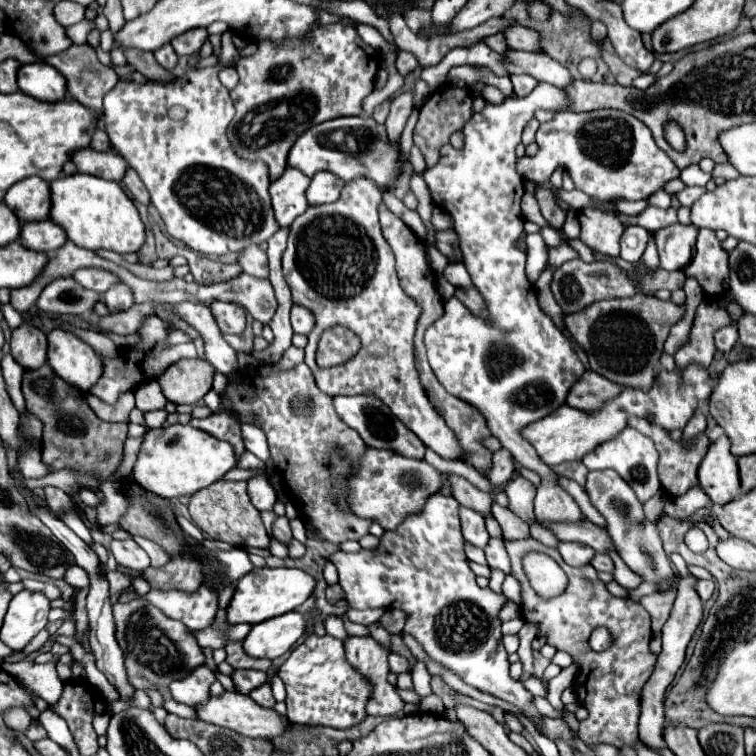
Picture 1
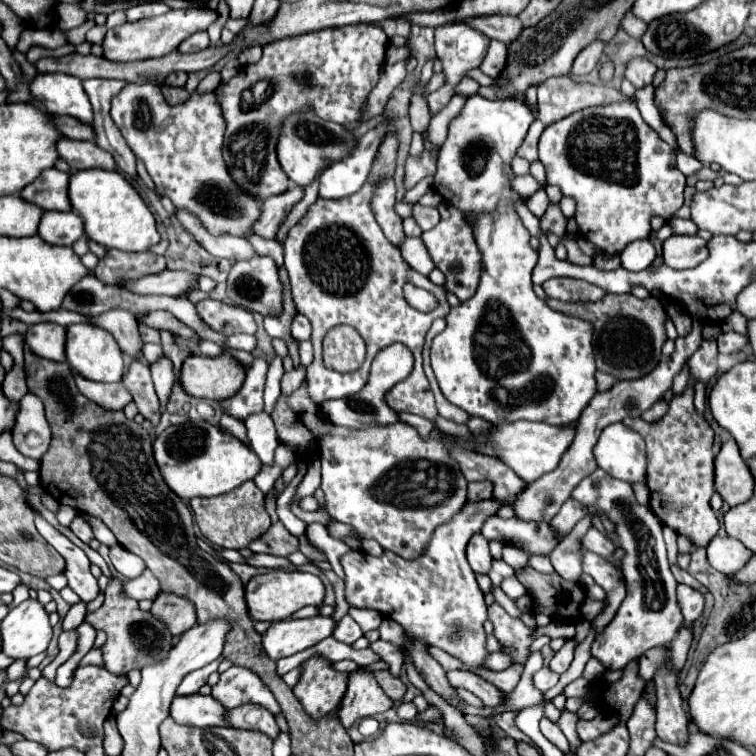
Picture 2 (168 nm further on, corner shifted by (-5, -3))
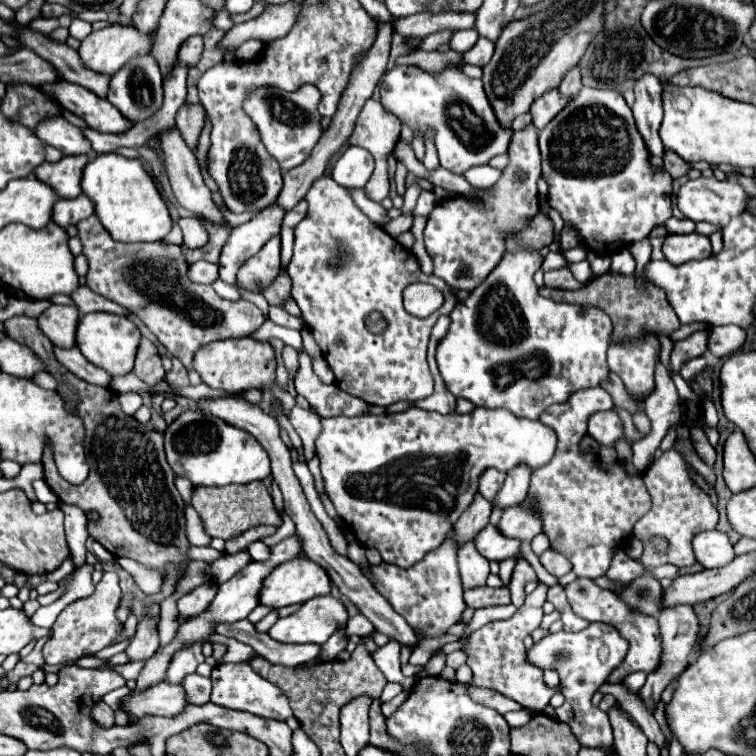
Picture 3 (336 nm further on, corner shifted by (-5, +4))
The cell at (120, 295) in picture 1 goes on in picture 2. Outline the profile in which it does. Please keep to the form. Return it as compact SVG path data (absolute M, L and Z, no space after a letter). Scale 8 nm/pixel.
M116 309L116 311L110 311L110 313L90 317L90 323L110 331L116 337L122 351L126 355L130 355L132 359L138 359L142 355L144 341L138 333L138 323L136 323L136 317L132 313L128 313L124 309Z

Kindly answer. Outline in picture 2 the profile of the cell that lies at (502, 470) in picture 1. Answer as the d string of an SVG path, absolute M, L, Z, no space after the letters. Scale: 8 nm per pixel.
M488 481L482 483L468 483L468 501L484 501L492 497L492 485L488 485Z

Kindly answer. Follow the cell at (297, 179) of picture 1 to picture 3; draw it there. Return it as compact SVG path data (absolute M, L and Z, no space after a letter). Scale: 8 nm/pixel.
M278 204L254 212L252 220L232 228L230 238L220 254L220 280L236 286L236 272L250 256L254 256L272 236L280 232L284 210Z

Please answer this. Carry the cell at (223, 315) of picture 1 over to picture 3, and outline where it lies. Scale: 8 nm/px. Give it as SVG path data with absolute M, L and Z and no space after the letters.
M96 216L78 222L78 238L84 246L90 270L86 284L96 294L130 308L166 346L166 350L180 358L190 370L190 384L198 386L202 380L192 370L192 356L204 344L220 338L248 336L264 322L264 314L248 300L230 302L220 298L212 286L194 284L188 280L188 264L180 246L166 242L152 244L122 244L110 238Z

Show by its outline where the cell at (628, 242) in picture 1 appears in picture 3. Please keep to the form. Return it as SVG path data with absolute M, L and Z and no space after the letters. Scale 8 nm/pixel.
M628 248L624 250L618 250L616 254L610 256L612 258L612 268L610 272L616 272L616 274L634 274L636 270L636 260L632 256L632 252Z

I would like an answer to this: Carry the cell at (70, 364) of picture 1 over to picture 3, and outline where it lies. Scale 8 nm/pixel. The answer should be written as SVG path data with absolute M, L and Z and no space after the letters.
M94 312L94 314L84 314L78 320L76 346L80 346L80 352L84 354L84 358L88 358L88 362L106 370L112 376L128 374L134 368L134 354L138 340L140 340L140 330L124 316Z

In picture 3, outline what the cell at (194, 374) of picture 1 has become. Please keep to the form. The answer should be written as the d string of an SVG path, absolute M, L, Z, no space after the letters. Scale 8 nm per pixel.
M228 338L202 346L192 360L192 368L210 388L220 388L232 394L244 392L248 388L266 388L276 378L276 358L272 346L268 342L256 342L252 338Z

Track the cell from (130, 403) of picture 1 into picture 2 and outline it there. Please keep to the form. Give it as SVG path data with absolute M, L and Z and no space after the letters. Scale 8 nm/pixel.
M72 371L72 373L74 373L74 381L76 381L80 393L84 393L88 399L96 401L102 407L124 409L124 405L132 401L130 391L122 383L96 383L96 381L90 381L82 375L78 375L76 371Z

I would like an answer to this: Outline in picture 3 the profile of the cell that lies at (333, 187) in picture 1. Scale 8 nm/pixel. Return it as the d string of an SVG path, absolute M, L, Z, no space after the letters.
M348 146L334 162L332 178L344 188L364 188L372 170L372 154L360 146Z

